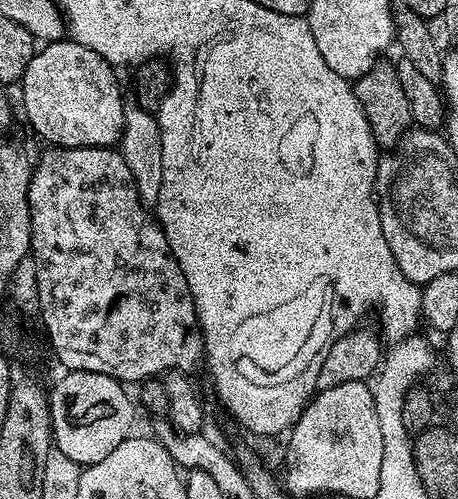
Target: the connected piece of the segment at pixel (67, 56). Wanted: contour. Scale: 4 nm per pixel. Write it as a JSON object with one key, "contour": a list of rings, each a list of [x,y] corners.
{"contour":[[[65,38],[45,43],[26,66],[24,77],[18,81],[20,100],[24,103],[24,116],[28,124],[52,146],[61,148],[111,148],[120,140],[124,128],[126,106],[120,97],[120,84],[116,81],[113,65],[94,54],[76,40]]]}

